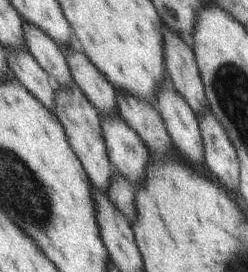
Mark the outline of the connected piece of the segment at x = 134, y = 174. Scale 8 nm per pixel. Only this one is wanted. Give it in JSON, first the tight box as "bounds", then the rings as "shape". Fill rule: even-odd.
{"bounds":[101,114,151,189],"shape":[[[119,114],[101,115],[101,130],[111,164],[119,174],[122,174],[130,183],[133,183],[136,189],[143,182],[145,167],[151,157],[147,144],[142,141],[139,133],[135,132]]]}

